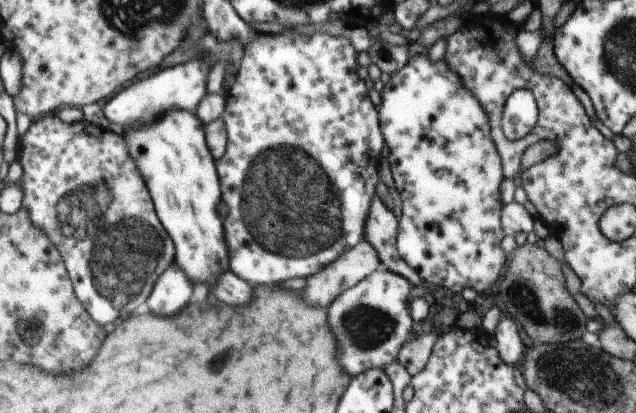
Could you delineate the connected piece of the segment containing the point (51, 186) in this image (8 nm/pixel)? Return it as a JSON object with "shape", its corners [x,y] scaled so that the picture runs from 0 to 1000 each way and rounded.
{"shape":[[[79,274],[66,283],[66,291],[55,291],[47,310],[36,324],[33,346],[28,346],[25,387],[36,404],[35,431],[35,501],[46,513],[47,533],[52,535],[91,600],[97,600],[96,620],[104,620],[104,649],[110,649],[110,678],[116,678],[116,707],[123,707],[123,722],[129,736],[135,736],[135,755],[142,755],[142,770],[148,772],[159,792],[167,785],[186,785],[186,775],[193,775],[200,765],[211,765],[215,758],[225,763],[236,755],[234,717],[241,712],[247,678],[259,654],[277,630],[277,600],[267,569],[247,525],[244,499],[223,431],[222,414],[214,392],[203,375],[201,344],[192,324],[179,322],[173,315],[146,303],[142,295],[127,293],[118,298],[102,298],[91,278]]]}

